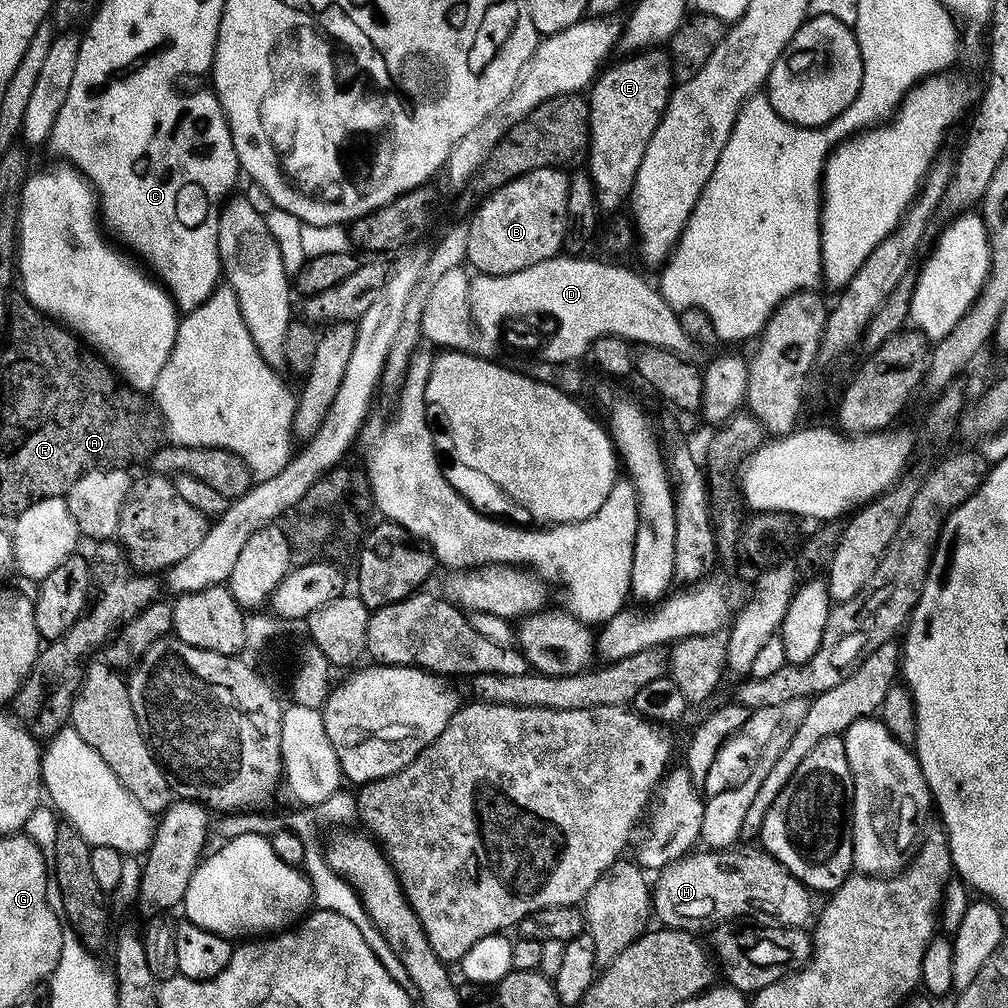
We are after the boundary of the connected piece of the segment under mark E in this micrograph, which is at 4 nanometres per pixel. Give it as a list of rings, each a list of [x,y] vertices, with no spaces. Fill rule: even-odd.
[[[659,47],[628,54],[617,64],[603,69],[586,92],[588,103],[588,146],[586,171],[596,193],[597,209],[612,212],[631,193],[659,120],[674,89],[674,65],[667,51]]]

